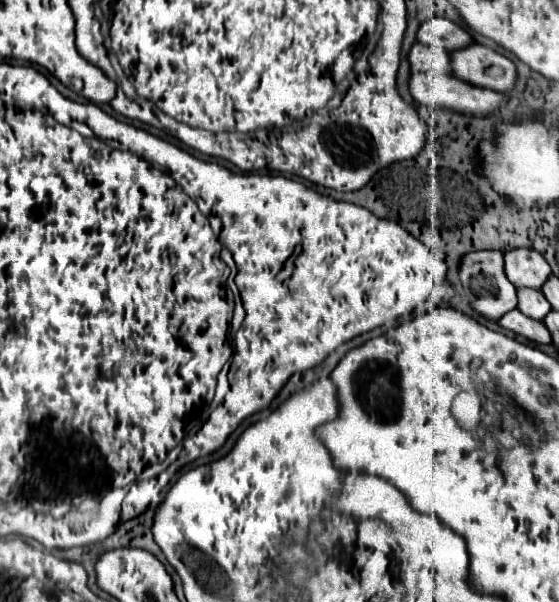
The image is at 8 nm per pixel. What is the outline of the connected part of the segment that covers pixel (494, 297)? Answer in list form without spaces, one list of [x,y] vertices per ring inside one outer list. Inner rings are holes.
[[[481,250],[465,254],[461,268],[459,268],[459,280],[463,286],[465,296],[469,298],[469,304],[489,320],[499,320],[505,312],[517,308],[517,290],[507,280],[503,270],[503,252],[501,250]]]

